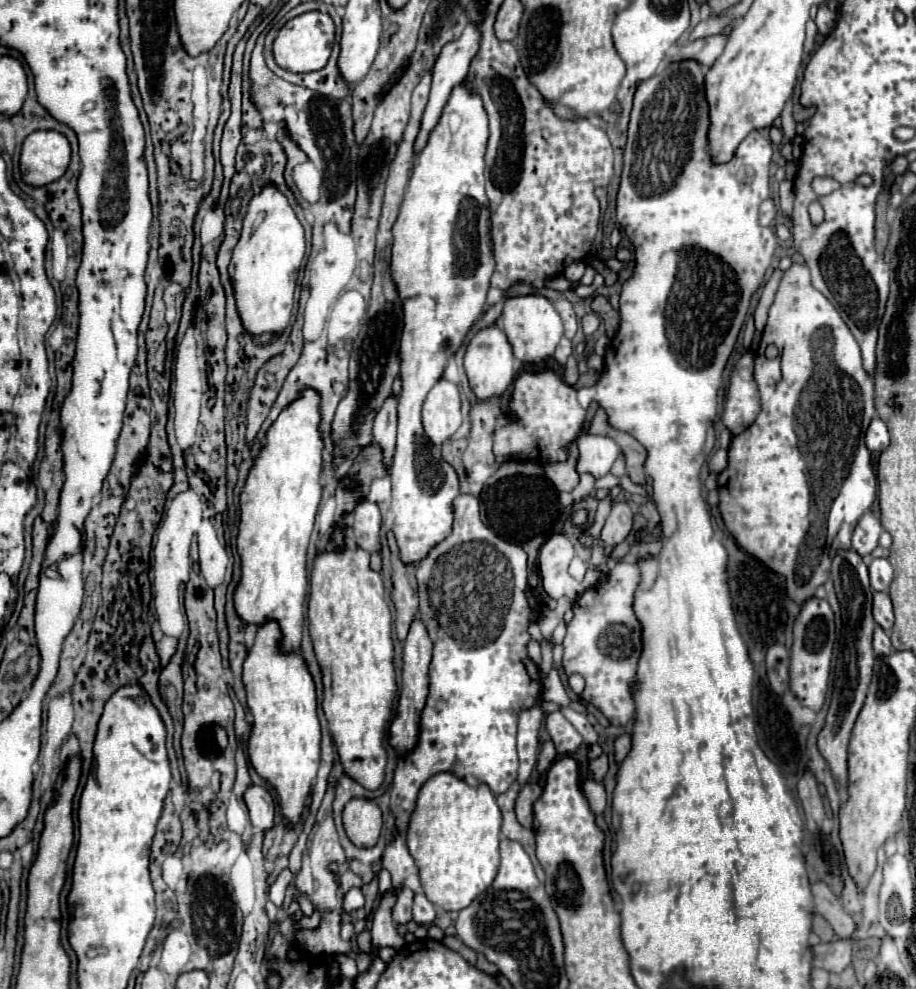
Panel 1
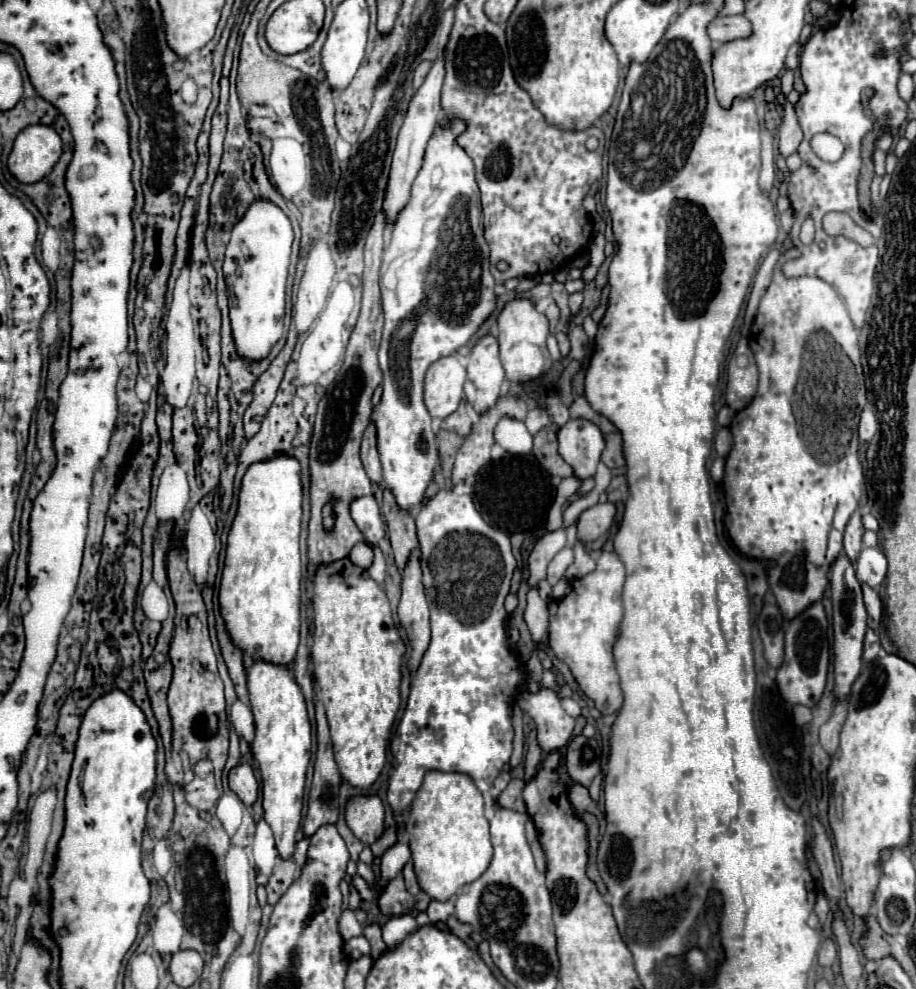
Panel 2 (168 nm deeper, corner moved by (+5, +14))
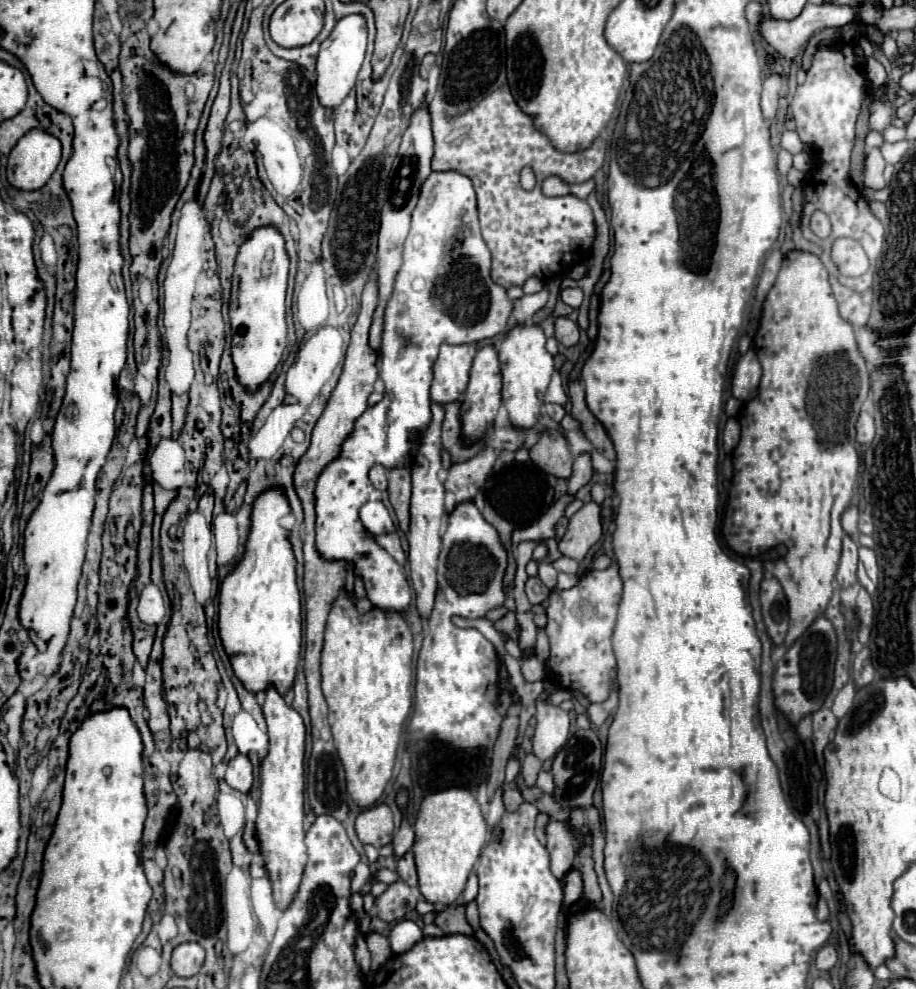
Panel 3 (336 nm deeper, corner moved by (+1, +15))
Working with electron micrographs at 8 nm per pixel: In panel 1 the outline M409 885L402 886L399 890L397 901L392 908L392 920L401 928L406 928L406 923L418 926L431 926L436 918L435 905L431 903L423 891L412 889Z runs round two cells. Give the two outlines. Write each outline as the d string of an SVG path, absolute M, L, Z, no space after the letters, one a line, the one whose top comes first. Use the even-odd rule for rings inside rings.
M406 884L402 886L402 890L399 890L397 901L391 911L392 920L401 928L406 928L404 925L408 921L409 924L413 923L413 899L415 891L414 889L410 891L408 888L409 885Z
M416 890L413 899L413 923L414 925L431 926L436 918L435 905L431 903L423 891Z

